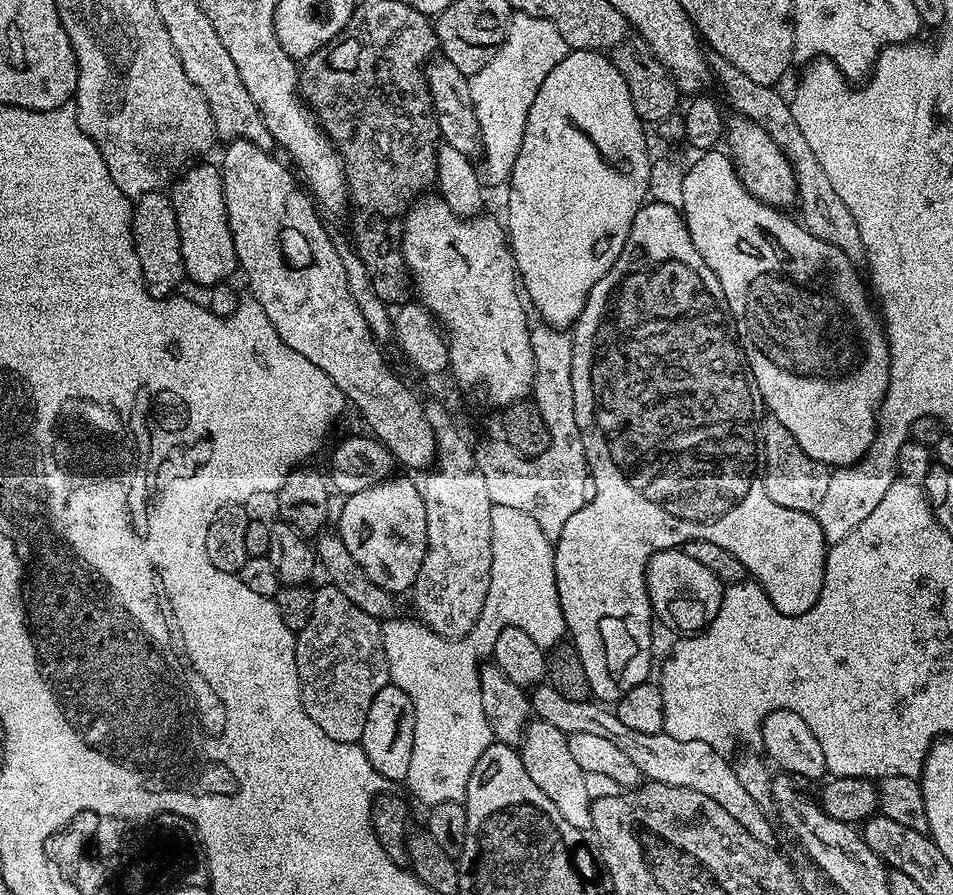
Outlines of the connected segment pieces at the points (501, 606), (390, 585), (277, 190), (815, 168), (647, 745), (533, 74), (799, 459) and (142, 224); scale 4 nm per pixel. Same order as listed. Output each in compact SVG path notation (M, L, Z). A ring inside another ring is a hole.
M493 504L490 514L490 546L492 565L490 590L486 590L486 606L467 636L463 636L460 640L448 640L444 636L439 636L437 632L431 632L416 618L411 618L412 620L393 618L383 621L380 625L389 681L406 690L410 702L414 702L414 754L410 754L406 787L424 803L424 806L438 802L463 801L470 782L470 774L478 758L482 758L482 754L494 742L486 713L482 710L479 674L481 665L492 655L498 634L502 634L504 628L521 628L545 650L561 643L566 636L564 615L558 602L558 586L554 574L556 549L553 537L542 534L542 526L538 526L538 522L530 518L530 514L514 510L514 506Z
M389 478L373 488L347 497L342 506L338 534L350 550L350 558L366 570L367 576L382 590L393 594L407 593L422 570L428 549L426 506L417 481Z
M234 140L225 148L228 149L224 152L224 161L219 161L218 167L224 183L226 214L230 222L230 234L234 238L236 262L242 269L242 276L244 272L245 278L248 279L248 288L252 291L249 292L251 299L256 300L258 306L262 306L262 310L266 310L266 318L270 318L274 330L278 330L278 338L282 338L282 342L286 342L286 346L290 346L290 350L298 350L298 354L302 354L302 358L310 358L310 362L314 362L314 366L318 366L318 370L322 370L322 374L326 374L330 378L330 382L334 382L334 386L338 386L338 390L342 390L345 401L351 407L353 404L360 411L360 416L364 419L365 426L368 427L365 429L388 447L390 454L396 459L397 465L403 466L405 464L408 468L420 468L419 470L431 468L436 458L436 448L433 442L433 430L426 422L421 397L416 397L392 373L391 366L384 361L384 356L380 353L381 345L370 334L370 326L366 326L366 318L362 318L362 310L358 310L358 302L354 302L354 298L350 294L346 282L346 270L342 266L342 258L338 258L338 250L334 250L334 246L330 242L325 221L322 219L311 195L302 187L301 181L294 175L293 169L283 159L281 159L282 161L275 160L271 156L273 154L271 151L254 146L249 140Z
M712 52L708 56L708 66L712 69L715 83L720 83L725 96L736 107L735 111L741 116L758 122L758 126L762 126L762 130L773 136L781 148L788 153L796 179L800 223L806 230L810 230L810 234L814 234L814 238L822 238L822 242L838 246L838 250L842 250L842 254L849 256L852 261L863 261L866 253L862 234L858 232L858 222L854 222L854 214L850 214L846 202L838 198L830 178L826 178L826 170L822 170L818 158L814 158L814 150L810 150L806 138L802 138L802 130L798 130L798 125L794 122L792 105L786 96L776 92L780 90L771 84L759 84L754 82L754 78L746 78L746 74L742 74L742 70L734 66L734 62L726 62L726 58L722 58L722 54L717 52Z
M544 682L533 687L530 692L531 711L550 726L558 726L558 730L571 733L599 734L601 738L610 738L618 750L626 753L626 758L640 768L641 773L649 781L666 786L682 786L686 790L698 790L698 794L706 794L706 798L714 798L726 814L731 814L745 830L750 830L758 842L775 845L776 832L768 821L769 813L754 802L749 791L738 782L738 774L731 763L728 764L721 753L716 752L706 742L682 742L678 738L662 731L658 734L638 734L638 730L630 730L617 718L615 711L608 712L603 703L587 700L571 700L562 698L558 690Z
M516 12L508 24L506 38L494 58L490 58L490 62L486 62L486 66L482 66L478 74L470 77L470 98L474 98L474 114L477 115L478 130L484 147L482 180L485 185L507 185L511 181L514 162L518 162L518 150L522 150L522 134L526 134L526 118L530 106L534 106L538 86L546 82L546 74L550 74L550 70L554 70L554 66L558 66L558 62L562 62L569 51L566 38L558 34L558 26L554 26L554 22L546 22L546 18L534 18L525 12Z
M768 414L761 419L758 433L758 444L762 449L762 471L766 494L778 502L778 506L786 506L786 510L802 510L815 513L816 508L822 503L826 490L830 490L830 478L832 472L829 465L818 462L794 442L794 434Z
M163 191L135 197L132 204L132 241L138 254L138 266L142 266L144 287L156 300L166 300L180 283L185 283L182 246L178 238L178 218L174 214L171 199Z

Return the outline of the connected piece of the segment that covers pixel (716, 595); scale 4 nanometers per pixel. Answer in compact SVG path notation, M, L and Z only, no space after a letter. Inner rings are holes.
M667 548L650 558L646 566L646 586L655 619L680 632L676 634L703 632L718 614L725 590L725 585L711 570L680 548Z

